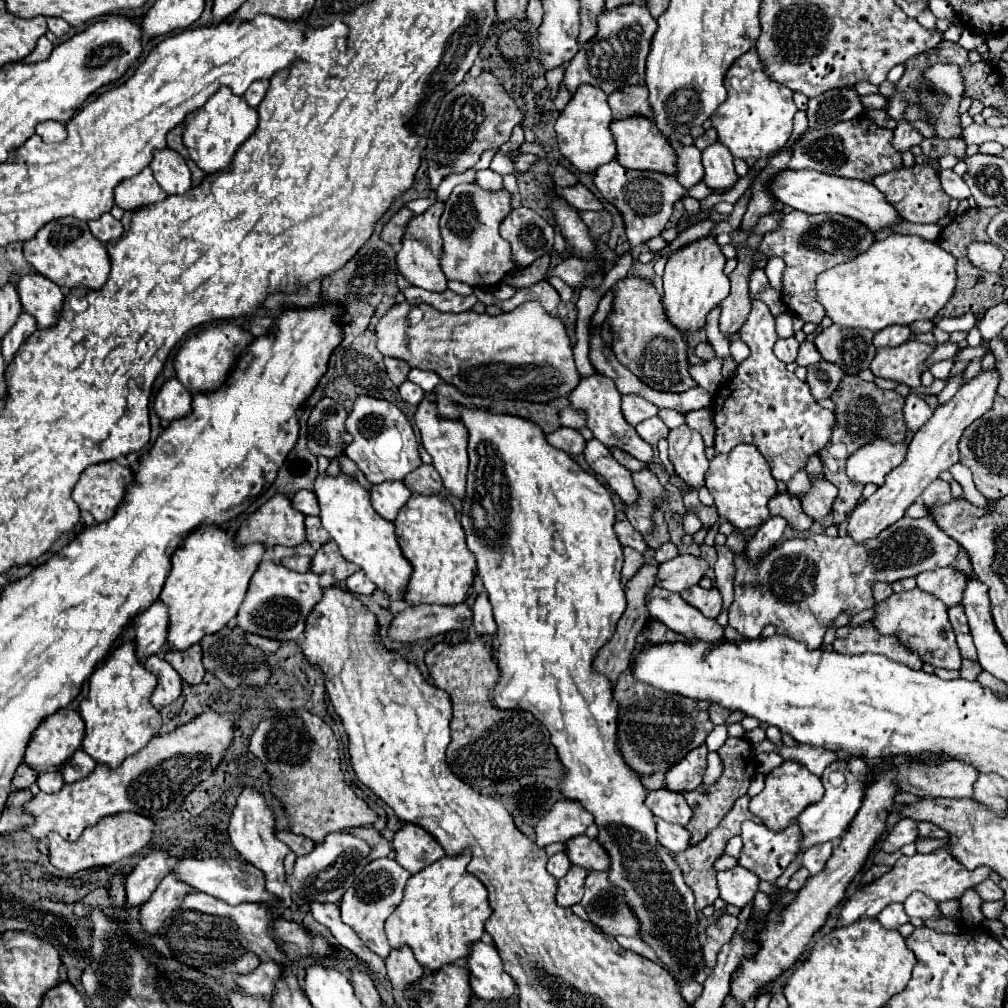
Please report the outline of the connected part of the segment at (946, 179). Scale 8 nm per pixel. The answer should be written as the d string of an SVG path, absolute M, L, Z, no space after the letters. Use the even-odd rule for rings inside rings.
M941 169L939 179L941 179L943 191L945 191L951 199L961 201L961 199L969 199L969 197L971 197L971 195L969 195L969 189L967 189L967 183L965 183L959 175L955 175L953 169Z

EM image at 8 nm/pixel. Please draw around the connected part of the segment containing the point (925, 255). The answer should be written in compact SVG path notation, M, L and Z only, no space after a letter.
M891 233L883 241L875 241L875 245L859 257L823 271L817 277L817 301L825 307L833 323L843 327L865 327L873 333L891 325L911 325L919 319L933 319L955 293L955 263L957 259L933 241L925 241L917 235Z

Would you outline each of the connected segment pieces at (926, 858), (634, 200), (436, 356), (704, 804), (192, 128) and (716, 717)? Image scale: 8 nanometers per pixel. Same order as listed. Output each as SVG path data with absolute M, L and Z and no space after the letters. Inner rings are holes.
M947 845L943 849L937 849L935 853L929 855L921 855L915 853L913 857L901 857L893 869L885 875L881 875L879 879L875 879L873 883L861 887L855 895L851 895L839 909L837 913L837 925L835 927L845 927L853 921L859 919L859 915L867 915L867 917L877 917L887 905L891 903L903 903L913 891L921 891L931 895L937 903L941 901L949 901L949 899L959 899L967 889L975 887L979 881L987 879L991 873L991 869L987 867L977 867L973 871L967 871L963 865L955 863Z
M617 161L605 163L597 169L595 187L623 215L625 233L633 247L647 243L653 237L659 237L673 213L673 203L685 195L685 189L677 183L673 175L659 175L651 171L631 171L621 167Z
M527 301L509 313L491 317L473 311L443 313L431 305L393 305L375 325L377 349L385 357L407 361L411 367L435 371L461 393L483 401L521 399L551 403L569 395L581 375L575 369L573 347L559 317L549 315L537 301Z
M729 737L725 741L725 745L717 751L721 761L723 761L723 773L721 777L713 783L713 785L699 785L699 789L691 791L691 793L683 793L687 805L693 809L693 817L687 823L687 829L691 831L691 843L699 843L703 841L703 837L707 837L707 833L711 829L715 829L715 825L719 825L721 817L727 815L733 807L733 803L747 793L749 789L749 781L755 775L755 751L751 747L749 741L743 739L733 739Z
M221 87L199 111L189 115L185 123L183 143L189 151L189 157L205 175L215 173L231 163L239 145L257 129L257 121L257 111L245 105L243 97L237 97L227 87Z
M711 705L709 707L709 719L715 723L715 725L731 725L731 723L739 723L745 715L739 713L737 709L723 709L721 705Z

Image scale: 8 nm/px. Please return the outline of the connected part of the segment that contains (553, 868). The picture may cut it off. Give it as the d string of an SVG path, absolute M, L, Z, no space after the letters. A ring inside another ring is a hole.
M561 851L561 853L555 853L553 857L549 857L549 863L547 863L547 871L555 877L555 879L561 879L567 871L569 871L571 863L567 861L567 855Z

